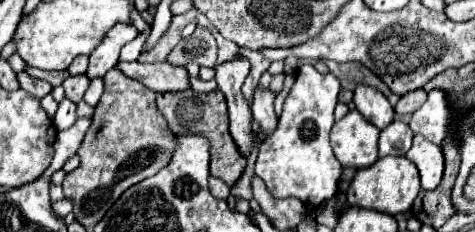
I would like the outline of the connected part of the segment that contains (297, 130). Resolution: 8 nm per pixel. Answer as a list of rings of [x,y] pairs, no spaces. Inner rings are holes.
[[[300,65],[296,83],[284,99],[284,109],[276,131],[260,145],[256,175],[264,179],[274,199],[296,197],[304,205],[318,207],[338,191],[342,165],[334,159],[330,147],[330,129],[334,107],[338,103],[338,79],[332,73],[318,73],[312,65]]]

